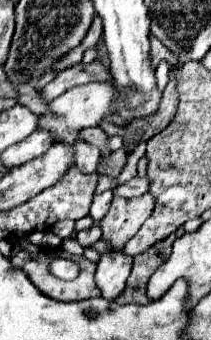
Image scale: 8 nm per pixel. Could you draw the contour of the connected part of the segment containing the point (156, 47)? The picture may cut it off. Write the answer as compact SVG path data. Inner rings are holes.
M151 37L151 59L153 59L153 67L157 67L157 63L163 59L169 61L169 65L175 65L175 57L167 53L167 47L157 37Z

